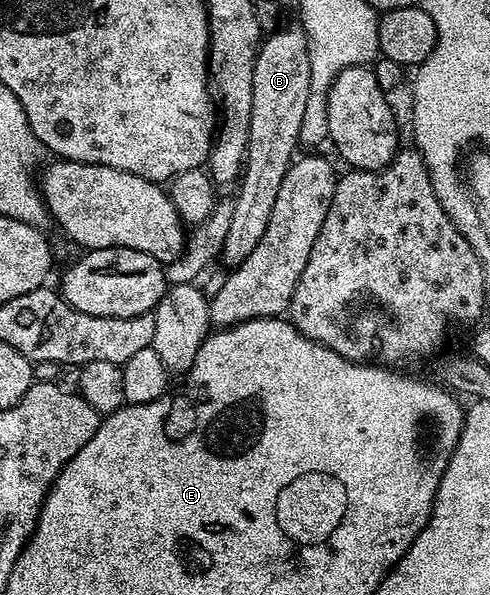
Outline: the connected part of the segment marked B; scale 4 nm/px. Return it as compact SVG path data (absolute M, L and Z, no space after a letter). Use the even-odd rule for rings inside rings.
M293 23L286 29L285 26L279 27L268 34L257 50L251 87L249 142L245 148L243 174L239 179L241 190L233 197L235 213L223 250L223 260L229 267L241 265L243 259L255 251L259 239L263 239L279 187L298 152L299 126L303 123L303 115L307 115L311 67L315 64L314 58L309 58L309 45L311 41L304 29L300 24Z

